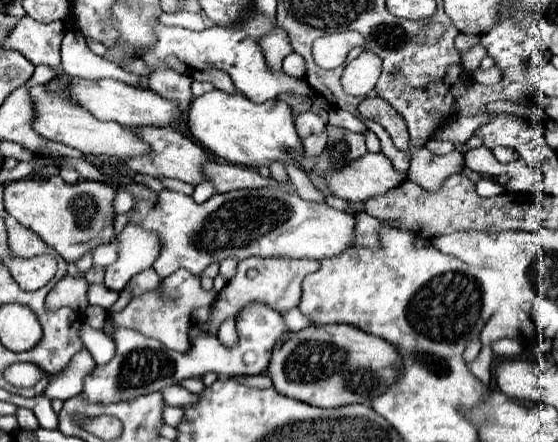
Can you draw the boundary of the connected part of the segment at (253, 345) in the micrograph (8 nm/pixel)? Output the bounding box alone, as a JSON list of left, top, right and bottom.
[82,303,288,403]

